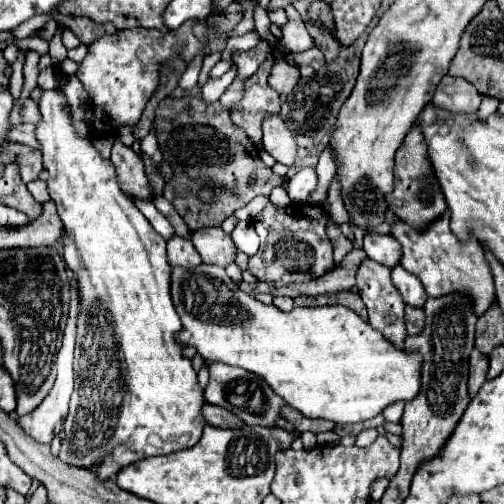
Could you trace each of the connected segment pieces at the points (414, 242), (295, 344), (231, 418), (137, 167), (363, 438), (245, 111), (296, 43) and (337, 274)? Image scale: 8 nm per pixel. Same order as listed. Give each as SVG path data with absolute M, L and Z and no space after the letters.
M446 210L436 222L432 222L426 230L418 232L412 226L398 220L392 226L392 236L402 244L402 268L420 278L424 284L424 290L428 296L438 298L452 292L464 292L474 300L474 314L482 316L494 302L496 302L496 290L494 290L494 278L492 270L484 258L482 246L474 240L458 242L458 238L450 230L450 212Z
M200 264L192 270L174 268L172 300L184 326L184 330L178 334L178 342L182 346L196 346L198 354L208 362L240 366L262 376L278 396L282 396L306 418L356 424L382 414L382 410L394 402L410 402L420 392L422 356L418 356L418 352L396 348L346 306L294 308L292 312L282 312L274 308L274 304L254 300L228 278L224 268L210 264Z
M204 404L202 414L204 414L206 422L208 422L210 426L214 426L214 428L234 430L234 428L242 428L242 426L244 426L244 422L238 420L238 416L234 416L230 410L220 408L220 406L214 406L214 404Z
M116 142L112 148L110 160L116 166L120 188L132 198L150 202L152 196L150 196L150 188L148 188L148 178L144 174L142 158L132 148L126 148L124 144Z
M372 428L372 430L362 430L362 432L356 436L356 444L354 444L354 446L368 448L376 438L378 438L378 432L376 432L374 428Z
M268 56L266 62L260 64L256 74L246 80L244 98L230 110L232 122L238 124L238 128L242 128L254 144L260 144L262 140L264 116L278 114L282 106L280 94L272 90L266 82L272 64L274 64L274 56Z
M292 4L286 6L286 14L288 14L288 22L280 26L280 30L282 30L282 42L284 42L286 50L288 52L302 52L302 50L312 48L314 40L308 34L302 16L296 12L296 8Z
M352 250L350 254L346 254L346 258L342 260L342 264L338 268L334 268L332 272L320 276L318 280L310 280L306 284L290 284L288 288L288 296L296 298L296 296L318 296L318 294L328 294L334 290L350 290L356 284L356 270L360 266L360 262L368 258L364 250Z

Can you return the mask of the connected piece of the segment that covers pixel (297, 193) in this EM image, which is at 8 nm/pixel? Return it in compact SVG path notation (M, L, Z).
M304 168L294 178L290 178L286 192L294 204L300 204L314 188L316 188L316 172L312 168Z

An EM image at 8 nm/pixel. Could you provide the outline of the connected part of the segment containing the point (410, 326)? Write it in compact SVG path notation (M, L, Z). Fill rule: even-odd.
M406 306L406 330L410 336L416 336L418 332L422 332L422 324L424 324L426 314L422 312L422 308L414 308L414 306Z

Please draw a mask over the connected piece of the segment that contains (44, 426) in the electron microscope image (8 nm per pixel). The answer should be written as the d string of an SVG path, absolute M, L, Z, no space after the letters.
M72 282L72 302L70 302L70 318L68 318L68 326L66 326L66 332L64 332L64 342L62 342L62 348L58 352L58 358L56 358L56 366L58 366L58 378L50 390L50 394L42 400L42 404L38 408L34 408L34 412L26 414L26 416L18 416L14 411L9 413L9 416L16 420L20 424L20 428L30 436L34 438L36 442L40 444L50 444L58 432L62 430L62 424L68 416L68 402L70 402L70 394L72 394L72 384L74 384L74 372L72 372L72 354L74 354L74 342L76 342L76 318L78 318L78 290L76 290L76 284Z

